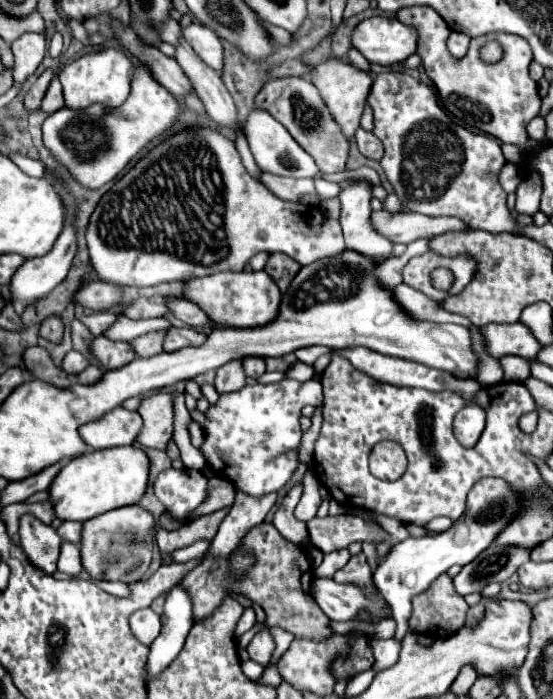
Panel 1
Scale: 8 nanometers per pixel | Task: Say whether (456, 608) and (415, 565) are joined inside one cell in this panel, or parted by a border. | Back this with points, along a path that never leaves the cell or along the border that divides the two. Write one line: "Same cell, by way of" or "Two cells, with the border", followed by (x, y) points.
Two cells, with the border (409, 630), (408, 620), (412, 613), (413, 598), (424, 593), (433, 584), (433, 581), (436, 581), (443, 573), (447, 572)

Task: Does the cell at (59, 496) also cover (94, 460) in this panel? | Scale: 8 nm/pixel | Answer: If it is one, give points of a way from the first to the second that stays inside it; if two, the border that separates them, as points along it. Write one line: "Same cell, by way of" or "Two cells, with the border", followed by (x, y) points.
Same cell, by way of (79, 480)

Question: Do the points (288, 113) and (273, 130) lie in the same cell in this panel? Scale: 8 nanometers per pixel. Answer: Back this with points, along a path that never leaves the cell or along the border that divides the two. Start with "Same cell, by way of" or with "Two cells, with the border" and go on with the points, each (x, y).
Two cells, with the border (254, 108), (267, 111), (271, 117), (279, 121), (293, 136), (293, 139), (317, 162), (321, 175)

